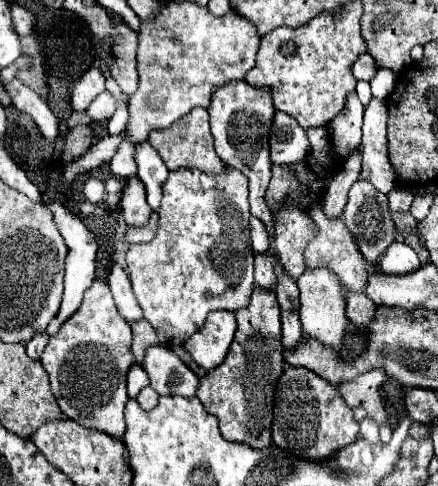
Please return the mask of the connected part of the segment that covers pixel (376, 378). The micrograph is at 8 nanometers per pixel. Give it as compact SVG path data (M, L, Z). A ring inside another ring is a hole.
M378 369L374 371L368 371L360 377L356 377L354 381L350 383L344 383L340 385L340 393L344 397L344 401L350 405L350 407L356 407L354 409L354 419L356 421L362 421L368 413L368 417L372 417L376 423L386 423L386 411L382 407L382 401L380 401L380 393L378 393L378 387L380 383L384 381L384 373Z

